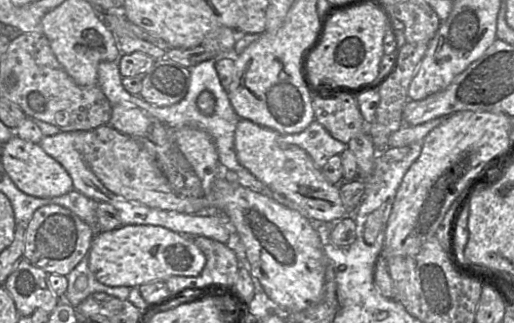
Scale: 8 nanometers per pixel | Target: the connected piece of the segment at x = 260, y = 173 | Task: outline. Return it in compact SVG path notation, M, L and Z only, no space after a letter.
M240 119L234 138L238 162L259 181L296 203L302 209L300 213L309 220L335 223L345 217L347 212L340 197L339 185L325 179L321 169L314 165L304 149L295 145L280 145L280 136L275 130Z

